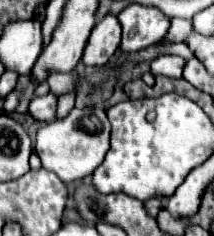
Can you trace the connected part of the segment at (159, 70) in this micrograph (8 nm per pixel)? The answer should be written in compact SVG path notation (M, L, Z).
M157 56L153 62L151 62L151 72L157 76L169 76L169 78L181 78L181 72L183 72L183 66L185 66L185 60L181 56Z

